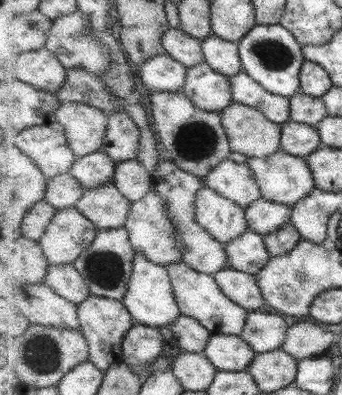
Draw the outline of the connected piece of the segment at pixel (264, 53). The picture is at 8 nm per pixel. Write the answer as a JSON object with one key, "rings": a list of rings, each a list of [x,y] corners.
{"rings":[[[280,23],[257,24],[238,44],[244,71],[255,78],[255,81],[267,91],[287,98],[301,91],[300,73],[307,59],[302,52],[302,43],[297,41],[294,33],[291,33],[286,26]]]}

